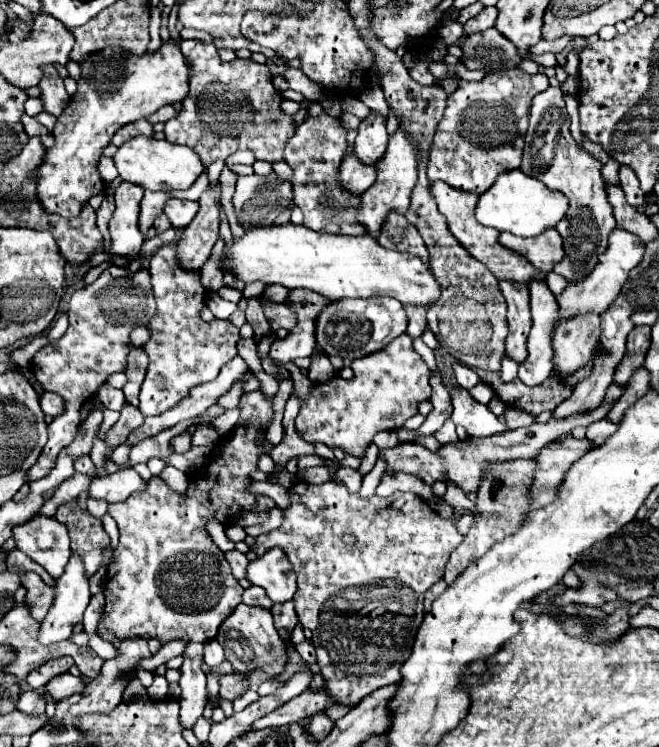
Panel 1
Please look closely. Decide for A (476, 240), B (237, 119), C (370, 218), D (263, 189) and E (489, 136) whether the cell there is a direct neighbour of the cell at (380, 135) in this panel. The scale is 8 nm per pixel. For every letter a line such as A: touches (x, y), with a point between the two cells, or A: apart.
A: apart
B: apart
C: touches (384, 151)
D: apart
E: apart

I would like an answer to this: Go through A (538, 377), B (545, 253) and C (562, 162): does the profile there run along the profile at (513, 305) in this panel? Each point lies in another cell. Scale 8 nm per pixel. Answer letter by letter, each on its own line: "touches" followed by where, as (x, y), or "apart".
A: touches (531, 326)
B: apart
C: apart

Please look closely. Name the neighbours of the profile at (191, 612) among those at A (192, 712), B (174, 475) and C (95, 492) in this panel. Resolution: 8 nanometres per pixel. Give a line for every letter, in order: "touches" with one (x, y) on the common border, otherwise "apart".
A: touches (195, 641)
B: touches (172, 488)
C: touches (130, 494)

